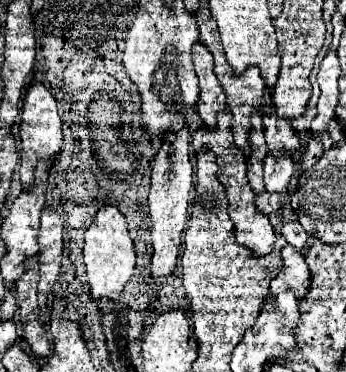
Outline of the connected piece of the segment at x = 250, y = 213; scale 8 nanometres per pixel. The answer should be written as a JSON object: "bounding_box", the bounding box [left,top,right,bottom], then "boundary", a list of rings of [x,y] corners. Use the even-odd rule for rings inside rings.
{"bounding_box":[193,116,275,256],"boundary":[[[221,116],[215,130],[201,128],[193,136],[193,148],[195,148],[195,152],[207,148],[217,158],[217,166],[219,166],[217,178],[225,186],[225,192],[227,192],[227,198],[229,198],[229,218],[233,222],[235,242],[239,242],[241,246],[249,248],[253,252],[253,256],[265,256],[265,254],[269,254],[273,250],[275,232],[273,232],[273,226],[271,226],[269,218],[263,216],[263,214],[259,214],[257,208],[255,208],[255,194],[253,194],[253,190],[249,186],[247,176],[245,176],[247,174],[245,156],[243,156],[243,152],[239,152],[239,148],[235,148],[235,144],[233,144],[233,132],[231,132],[229,126],[231,126],[231,118],[223,120],[223,116]]]}

